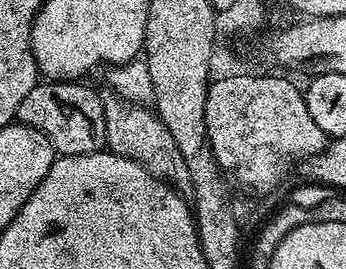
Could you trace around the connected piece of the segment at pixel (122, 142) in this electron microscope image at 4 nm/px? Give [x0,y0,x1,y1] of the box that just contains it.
[101,90,193,197]

